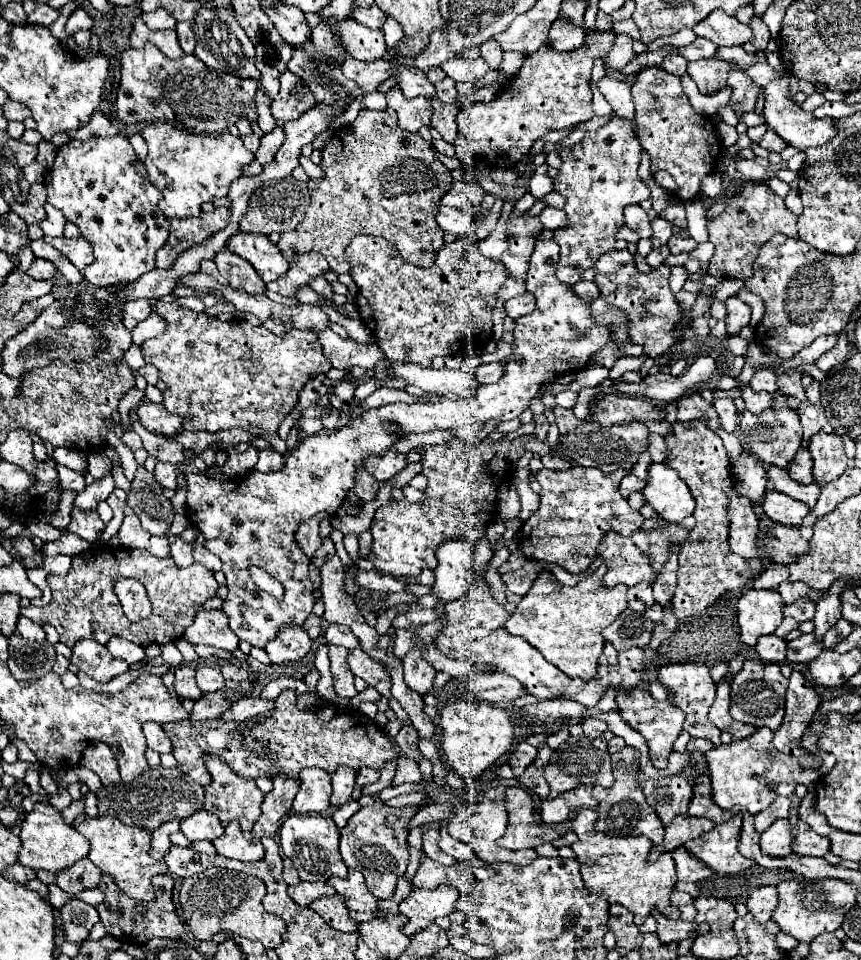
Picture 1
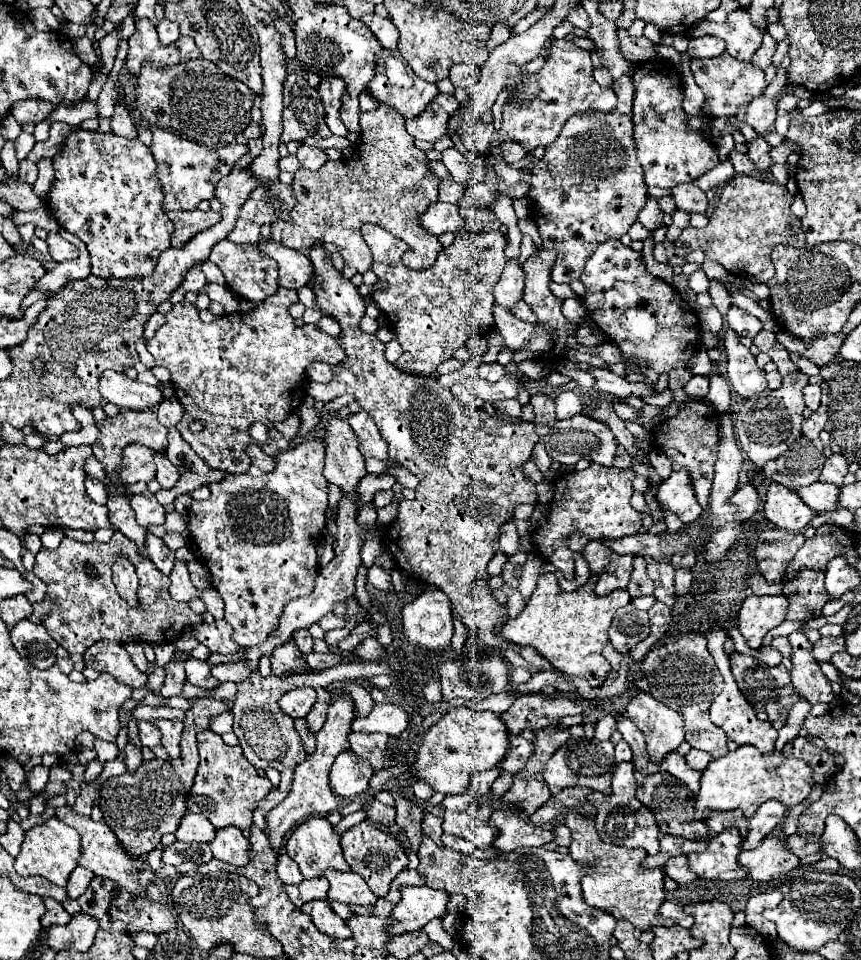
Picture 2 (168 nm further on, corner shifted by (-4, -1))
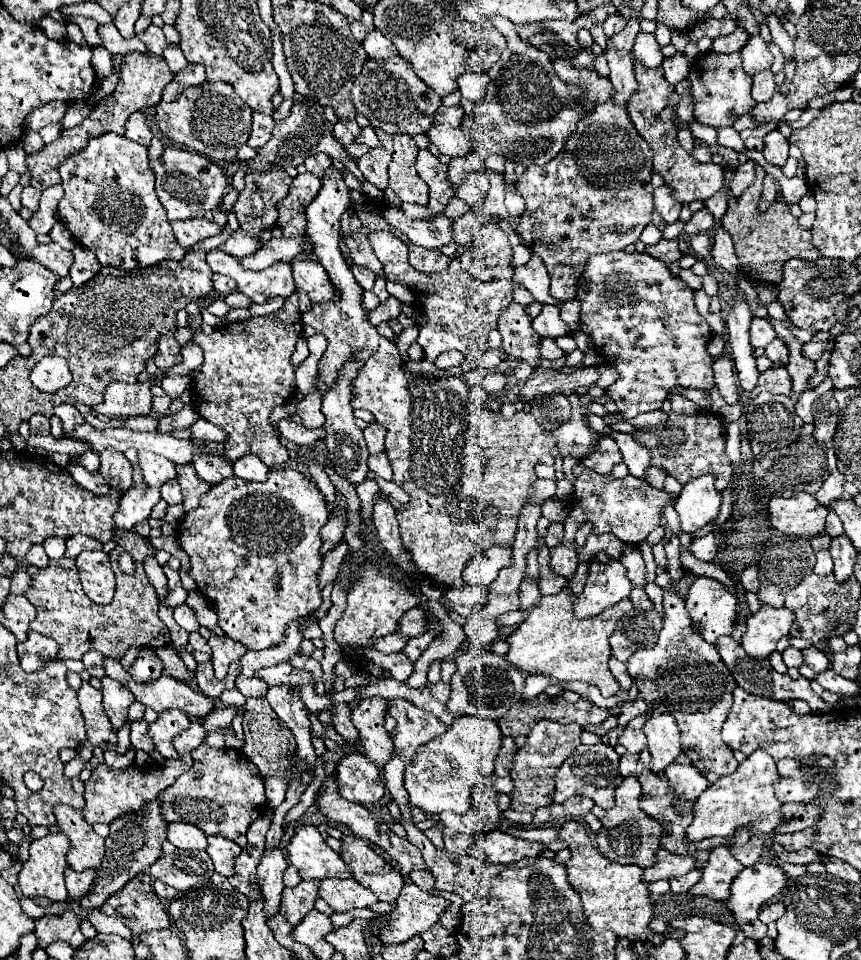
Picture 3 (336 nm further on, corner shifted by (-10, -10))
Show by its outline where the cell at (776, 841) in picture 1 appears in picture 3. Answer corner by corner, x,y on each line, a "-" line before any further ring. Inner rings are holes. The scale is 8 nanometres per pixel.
757,862
753,866
747,866
743,868
737,878
733,880
733,886
731,886
731,896
727,900
727,906
729,910
733,912
737,924
741,926
741,930
745,932
747,938
753,938
755,942
759,942
761,938
765,938
765,932
767,932
767,926
759,920
759,908
763,906
763,902
767,902
769,898
773,898
777,892
781,892
787,884
787,872
777,866
777,864
771,864
771,862

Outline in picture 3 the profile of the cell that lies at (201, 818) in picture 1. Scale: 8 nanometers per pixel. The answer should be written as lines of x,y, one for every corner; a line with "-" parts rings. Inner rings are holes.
173,822
169,826
167,840
177,848
201,848
201,850
207,848
205,832
201,832
201,828
197,828
195,824
187,822

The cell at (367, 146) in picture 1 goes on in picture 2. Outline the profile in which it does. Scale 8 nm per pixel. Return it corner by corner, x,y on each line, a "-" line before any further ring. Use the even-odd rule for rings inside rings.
377,107
375,111
361,111
361,139
357,145
357,155
359,159
339,159
339,161
329,161
325,163
319,171
309,171
309,169
299,169
295,173
295,209
291,211
287,221
273,221
271,225
271,235
267,241
277,241
285,247
291,249
309,249
315,241
321,243
335,243
341,249
341,255
345,259
345,265
355,267
359,273
365,273
372,267
372,253
361,237
361,225
363,223
375,223
393,233
395,237
403,239
407,243
407,259
405,265
409,269
427,269
435,263
437,255
441,253
443,245
439,243
437,237
425,235
425,229
419,225
419,215
429,209
431,203
437,201
437,189
439,181
437,177
427,169
427,157
421,149
415,147
413,137
405,131
405,119
393,111
391,107

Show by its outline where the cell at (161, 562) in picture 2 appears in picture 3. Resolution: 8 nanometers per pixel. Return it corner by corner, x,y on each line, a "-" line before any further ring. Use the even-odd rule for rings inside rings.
165,564
165,566
163,566
163,572
165,572
165,576
167,576
167,586
169,586
169,596
165,598
165,604
171,606
171,608
175,608
175,606
179,606
179,604
185,602
187,590
181,586
179,572
177,572
177,570
173,570
169,564

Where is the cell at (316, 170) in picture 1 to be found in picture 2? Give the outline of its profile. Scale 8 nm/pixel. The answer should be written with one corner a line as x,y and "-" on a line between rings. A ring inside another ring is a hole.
305,143
299,145
299,149
297,149
297,159
301,161
301,165
303,165
305,169
311,169
311,171
317,171
319,167
323,167
323,165
329,161
329,157
327,157
327,153
325,153
323,149
309,147
309,145
305,145

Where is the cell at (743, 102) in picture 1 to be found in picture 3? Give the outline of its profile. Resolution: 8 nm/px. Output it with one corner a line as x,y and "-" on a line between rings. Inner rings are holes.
771,130
765,134
763,142
765,142
763,156
767,158
767,162
771,162
775,166
783,166
789,156
789,144
787,144
785,136
779,130

